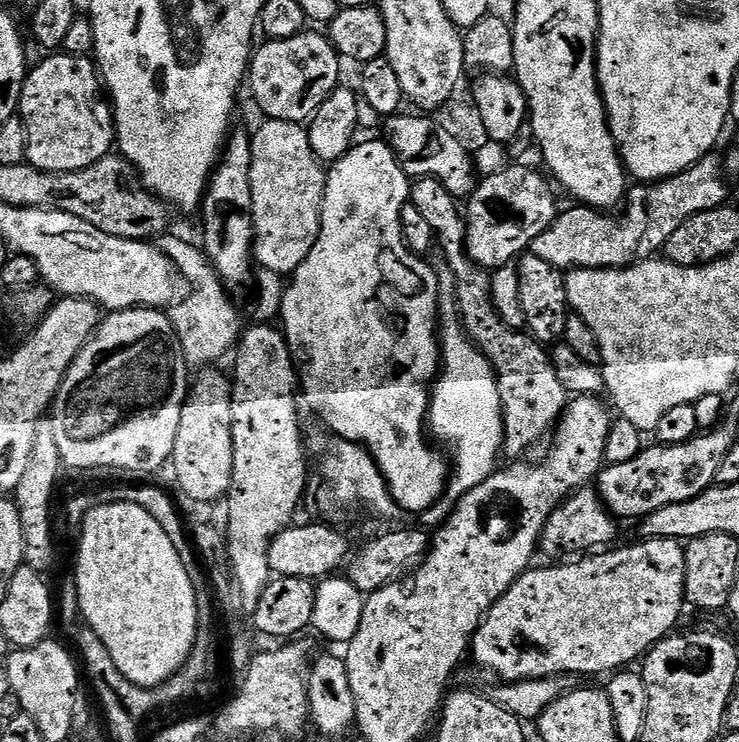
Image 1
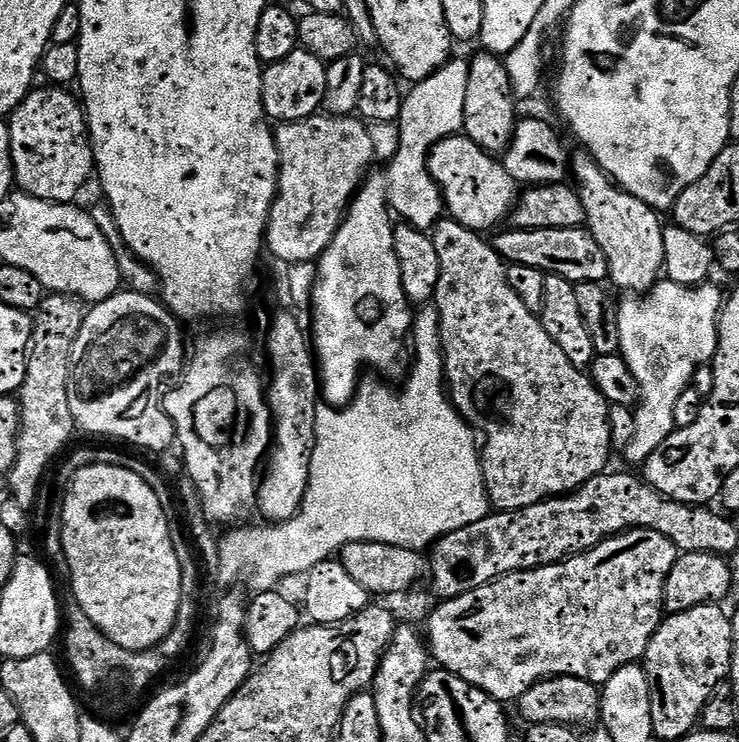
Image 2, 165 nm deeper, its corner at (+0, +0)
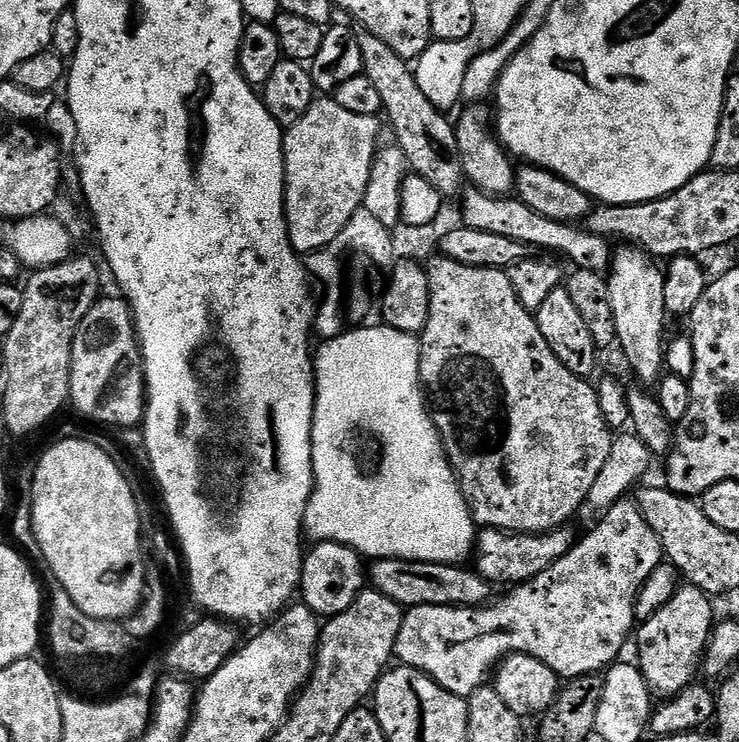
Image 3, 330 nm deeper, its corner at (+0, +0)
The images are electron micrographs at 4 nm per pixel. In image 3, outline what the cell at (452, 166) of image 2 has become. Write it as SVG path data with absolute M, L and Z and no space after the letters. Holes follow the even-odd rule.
M469 187L467 191L463 193L465 196L464 204L462 203L464 227L490 234L502 234L502 238L510 238L525 246L533 244L536 248L549 248L552 252L561 252L576 268L607 273L614 248L605 237L590 234L583 227L573 226L568 222L546 218L530 210L530 206L523 204L519 198L488 196L473 187Z

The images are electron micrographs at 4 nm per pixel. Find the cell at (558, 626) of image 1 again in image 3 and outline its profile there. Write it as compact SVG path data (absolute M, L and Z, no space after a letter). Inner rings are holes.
M621 498L611 505L608 511L601 515L600 521L596 524L596 529L589 536L581 535L573 544L570 551L562 558L558 558L558 562L554 562L554 566L550 566L546 570L542 570L542 574L538 574L532 580L527 580L525 584L515 585L511 589L509 596L493 599L487 606L478 608L451 608L450 606L426 606L420 604L417 608L410 608L405 611L404 621L402 622L402 630L398 630L398 638L396 639L395 659L399 661L403 667L416 668L419 672L425 672L434 682L438 682L448 692L453 692L456 696L468 698L478 689L485 687L484 680L493 675L494 669L499 665L501 660L507 656L533 656L538 658L538 662L542 662L546 666L550 666L550 670L554 670L556 675L561 678L575 678L577 676L590 676L593 674L603 673L612 667L621 659L620 651L624 648L624 643L629 643L630 637L633 635L634 629L637 627L638 619L636 617L636 599L650 574L657 566L662 563L662 549L660 540L654 534L654 530L650 530L650 526L646 522L646 518L640 512L640 505L635 499Z

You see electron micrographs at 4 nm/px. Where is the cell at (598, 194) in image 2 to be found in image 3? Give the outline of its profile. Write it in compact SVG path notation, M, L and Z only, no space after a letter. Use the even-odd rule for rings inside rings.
M620 247L613 251L612 263L606 273L610 286L610 306L614 310L618 348L624 351L633 374L640 379L637 381L652 386L661 379L666 368L666 339L664 340L666 311L663 296L665 273L656 265L659 263L643 248Z

